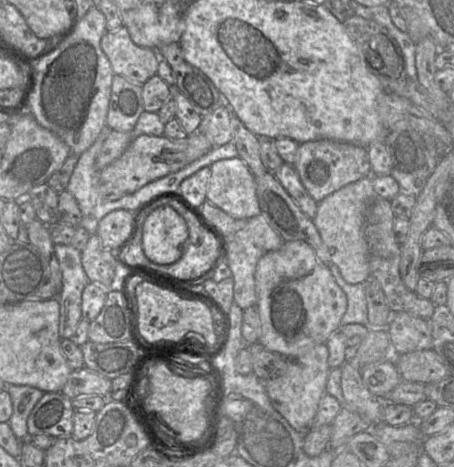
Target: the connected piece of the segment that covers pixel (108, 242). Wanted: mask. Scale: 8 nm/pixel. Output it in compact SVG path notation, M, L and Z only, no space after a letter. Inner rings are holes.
M114 210L99 221L96 234L105 248L121 251L122 247L133 237L135 228L130 211Z

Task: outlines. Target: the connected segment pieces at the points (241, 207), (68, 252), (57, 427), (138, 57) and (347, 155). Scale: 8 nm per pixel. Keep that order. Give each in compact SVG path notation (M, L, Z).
M239 157L224 159L204 167L210 170L206 198L212 205L227 214L244 220L261 215L256 191L256 178L247 164Z
M54 244L54 252L62 273L62 287L58 296L60 338L71 339L83 319L82 293L90 281L83 269L80 251L70 245Z
M44 393L29 414L28 432L55 439L71 438L74 413L70 398L61 393Z
M124 26L107 31L101 38L100 46L115 75L143 85L157 73L160 62L158 53L136 45Z
M332 139L300 143L293 167L308 193L318 203L342 187L372 174L366 148Z

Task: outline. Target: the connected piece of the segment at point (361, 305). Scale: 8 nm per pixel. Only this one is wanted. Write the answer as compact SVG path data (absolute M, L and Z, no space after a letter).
M330 265L335 280L347 296L347 310L341 319L341 327L349 324L367 325L368 310L365 288L359 284L349 284L336 265Z

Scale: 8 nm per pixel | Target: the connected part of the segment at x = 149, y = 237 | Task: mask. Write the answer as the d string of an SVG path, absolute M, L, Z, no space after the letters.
M157 208L146 216L141 235L146 258L157 265L171 265L185 253L189 232L184 218L177 211Z

